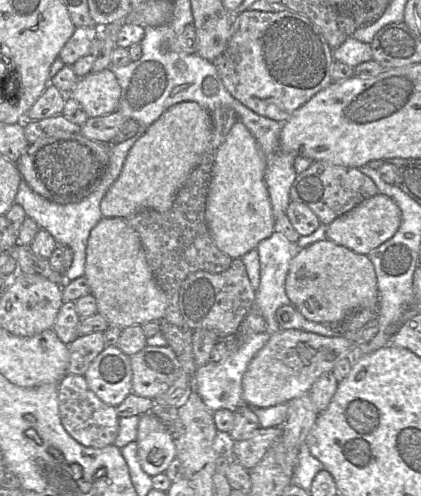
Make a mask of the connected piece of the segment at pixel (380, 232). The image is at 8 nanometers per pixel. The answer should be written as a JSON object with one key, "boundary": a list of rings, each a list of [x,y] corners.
{"boundary":[[[378,193],[363,200],[353,209],[328,224],[326,238],[356,253],[368,255],[372,250],[393,237],[400,224],[401,210],[398,205],[389,196]]]}

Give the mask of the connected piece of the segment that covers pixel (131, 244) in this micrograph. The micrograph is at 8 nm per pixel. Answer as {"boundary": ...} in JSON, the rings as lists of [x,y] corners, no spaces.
{"boundary":[[[113,217],[102,218],[91,230],[86,248],[85,278],[91,293],[97,302],[97,313],[108,321],[110,327],[127,328],[133,325],[144,325],[159,321],[167,308],[167,297],[155,281],[148,266],[145,251],[138,233],[126,219]]]}

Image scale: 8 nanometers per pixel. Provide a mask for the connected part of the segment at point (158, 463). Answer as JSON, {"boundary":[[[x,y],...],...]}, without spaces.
{"boundary":[[[151,412],[141,415],[136,442],[141,468],[151,477],[165,473],[176,458],[176,448],[168,429]]]}

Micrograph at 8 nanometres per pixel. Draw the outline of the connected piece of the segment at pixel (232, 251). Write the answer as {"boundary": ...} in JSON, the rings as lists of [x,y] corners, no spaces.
{"boundary":[[[241,121],[235,122],[216,153],[205,211],[213,242],[232,259],[257,248],[260,241],[275,231],[276,219],[264,180],[265,166],[255,137]]]}

